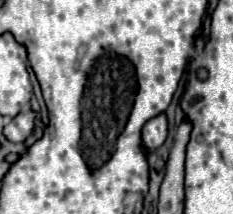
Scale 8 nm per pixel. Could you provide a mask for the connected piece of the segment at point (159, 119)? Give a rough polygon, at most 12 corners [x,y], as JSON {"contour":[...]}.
{"contour":[[164,114],[142,128],[146,154],[160,148],[168,136]]}

